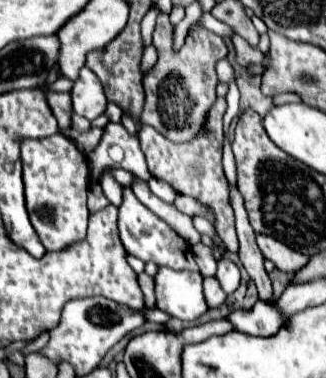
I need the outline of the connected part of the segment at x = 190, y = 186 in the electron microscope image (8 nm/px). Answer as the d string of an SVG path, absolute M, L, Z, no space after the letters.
M217 99L215 105L207 113L207 121L203 129L187 143L173 143L167 137L159 135L153 127L141 125L141 149L147 159L149 173L155 179L167 181L175 191L181 195L195 197L201 205L209 207L215 215L215 229L219 237L225 241L229 253L237 253L239 243L235 235L235 221L233 221L233 209L229 209L229 191L227 191L227 179L221 165L221 153L223 153L223 113L225 113L225 99Z

